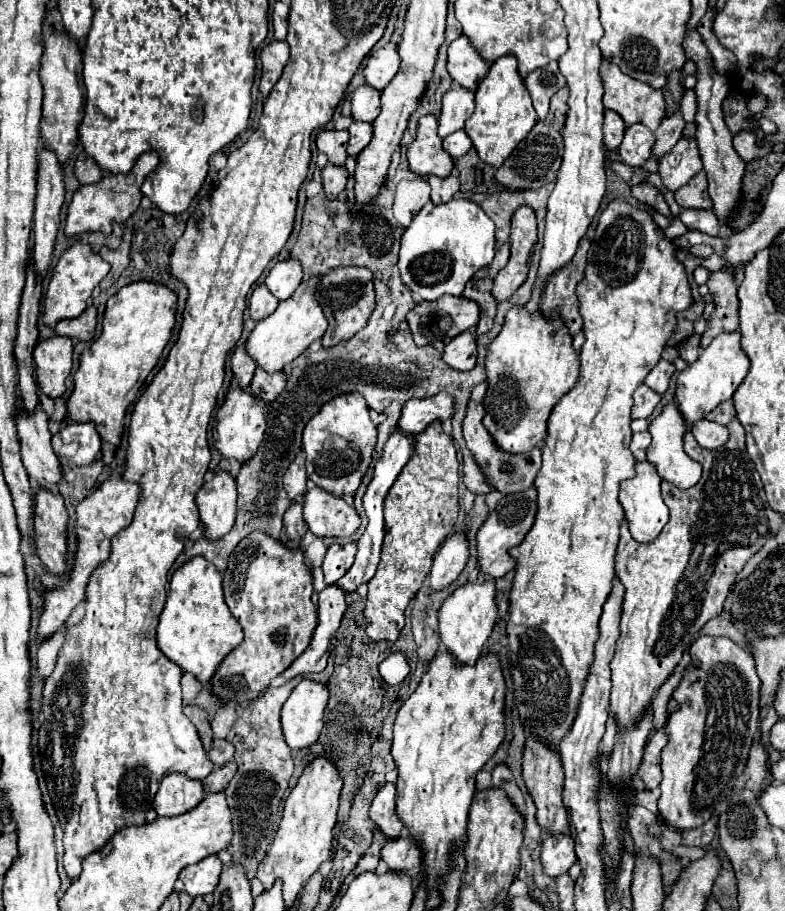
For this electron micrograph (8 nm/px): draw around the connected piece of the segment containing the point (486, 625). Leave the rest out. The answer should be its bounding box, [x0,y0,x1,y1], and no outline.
[439,580,497,664]

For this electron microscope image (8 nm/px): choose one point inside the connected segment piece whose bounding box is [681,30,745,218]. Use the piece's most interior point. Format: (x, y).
(723, 166)

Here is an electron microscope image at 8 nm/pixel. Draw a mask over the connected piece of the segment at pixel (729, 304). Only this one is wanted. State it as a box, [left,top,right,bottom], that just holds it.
[701,268,739,348]

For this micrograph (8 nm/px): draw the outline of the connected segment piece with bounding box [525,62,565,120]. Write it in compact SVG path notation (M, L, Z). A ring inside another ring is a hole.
M549 62L543 68L533 70L525 78L525 86L529 90L529 96L533 100L533 108L537 112L537 118L543 120L549 112L549 100L551 96L565 86L565 76L559 72L557 62Z

